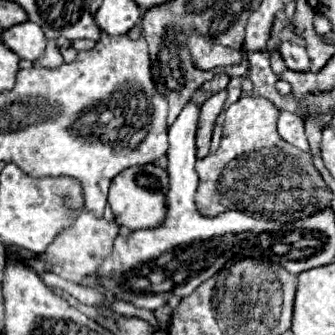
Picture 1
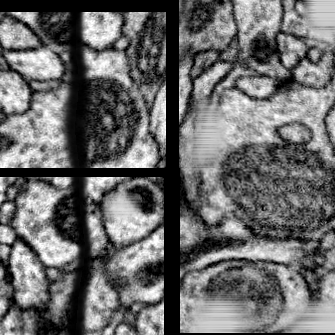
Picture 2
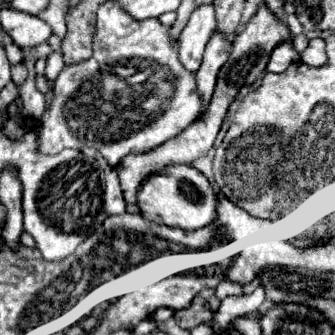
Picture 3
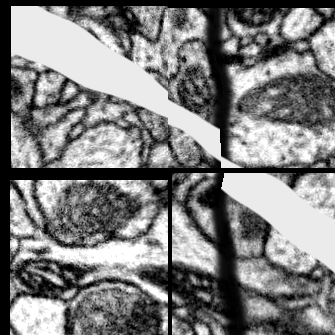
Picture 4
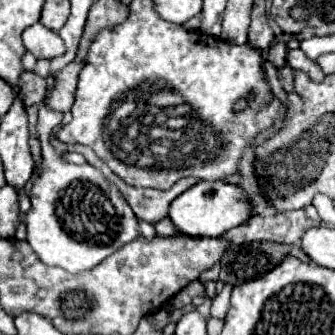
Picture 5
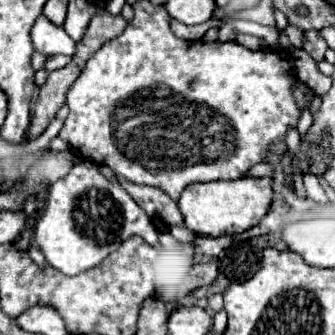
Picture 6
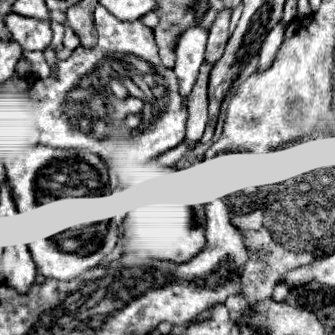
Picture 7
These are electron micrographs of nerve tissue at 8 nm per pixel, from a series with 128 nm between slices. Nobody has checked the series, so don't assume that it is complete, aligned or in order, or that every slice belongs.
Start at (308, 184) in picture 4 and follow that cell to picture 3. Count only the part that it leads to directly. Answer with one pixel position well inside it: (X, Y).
(65, 200)

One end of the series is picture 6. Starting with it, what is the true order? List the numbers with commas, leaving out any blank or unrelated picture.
6, 5, 3, 7, 2, 1, 4

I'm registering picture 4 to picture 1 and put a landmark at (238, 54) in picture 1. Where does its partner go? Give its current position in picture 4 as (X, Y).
(137, 42)

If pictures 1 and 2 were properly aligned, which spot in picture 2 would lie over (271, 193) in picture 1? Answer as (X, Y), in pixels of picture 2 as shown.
(267, 194)

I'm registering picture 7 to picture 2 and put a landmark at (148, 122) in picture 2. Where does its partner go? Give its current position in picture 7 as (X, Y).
(169, 106)

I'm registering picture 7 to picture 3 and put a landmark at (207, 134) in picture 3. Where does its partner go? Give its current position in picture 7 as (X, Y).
(202, 138)

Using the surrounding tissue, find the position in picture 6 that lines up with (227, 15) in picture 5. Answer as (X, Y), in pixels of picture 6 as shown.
(228, 16)

